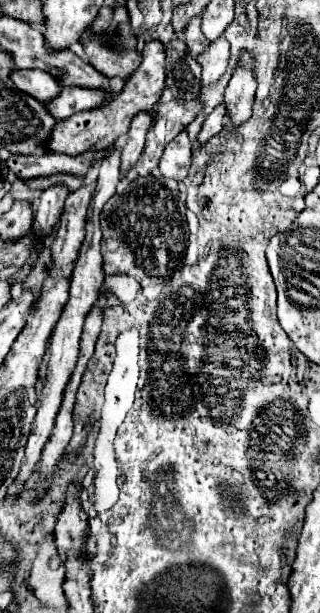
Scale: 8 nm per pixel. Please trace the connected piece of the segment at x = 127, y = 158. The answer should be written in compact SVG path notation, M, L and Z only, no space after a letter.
M150 109L148 113L138 113L134 119L132 119L132 125L130 125L130 131L128 131L128 141L122 149L122 175L126 169L130 169L140 153L144 151L144 143L146 143L146 133L148 129L152 129L152 117L156 115L156 109Z

